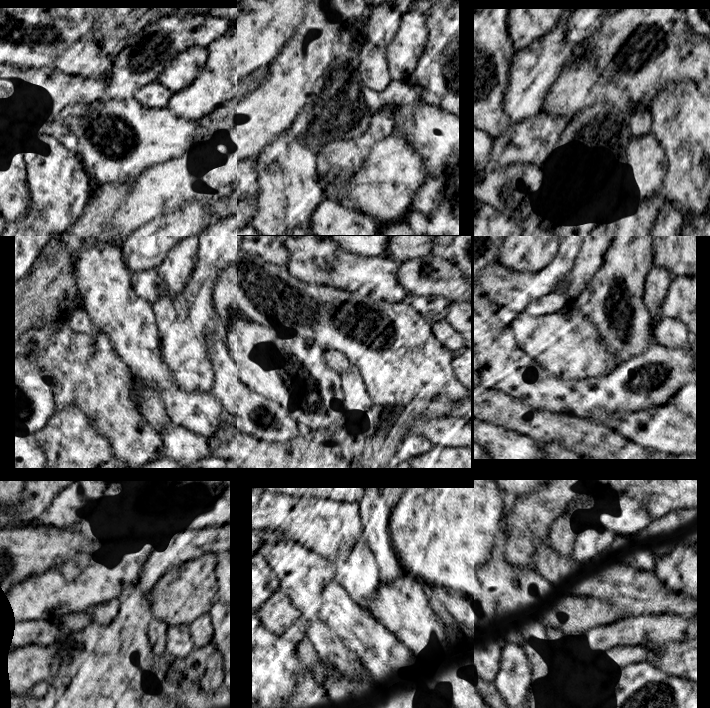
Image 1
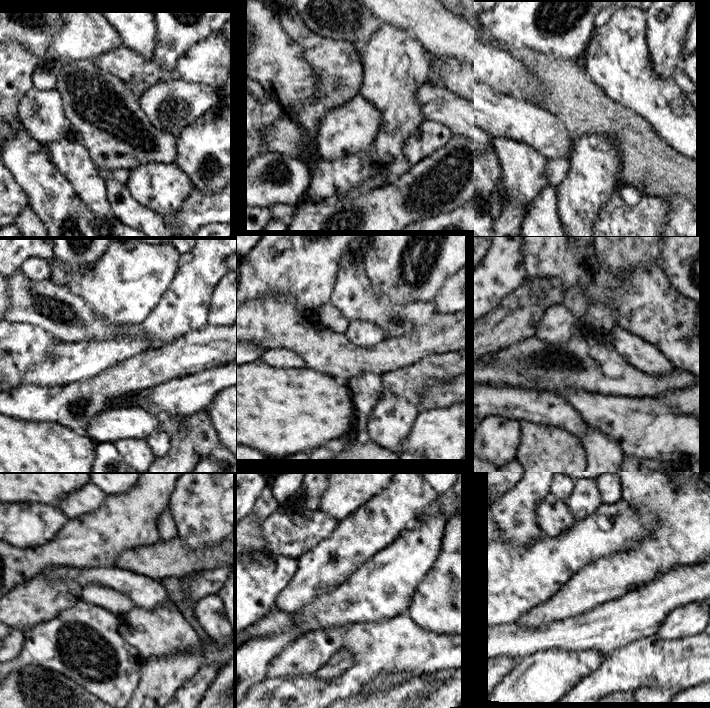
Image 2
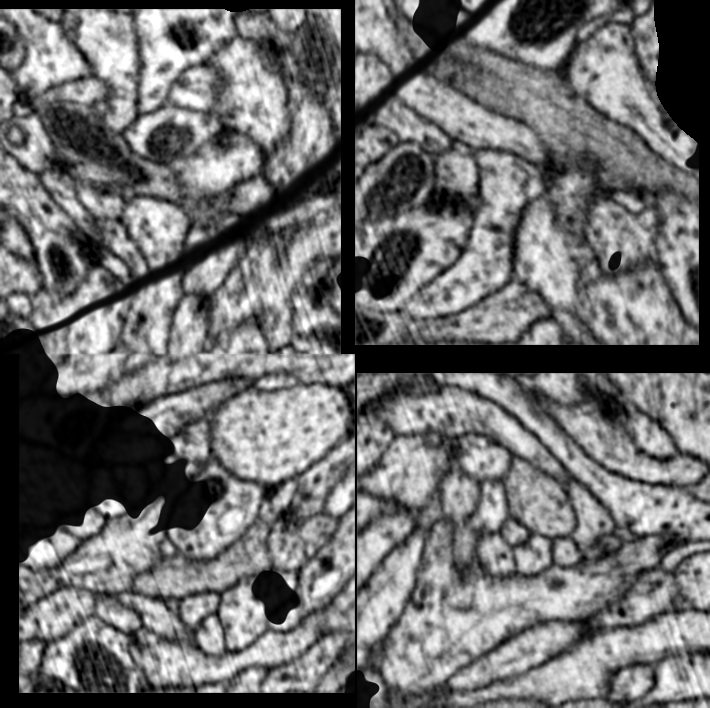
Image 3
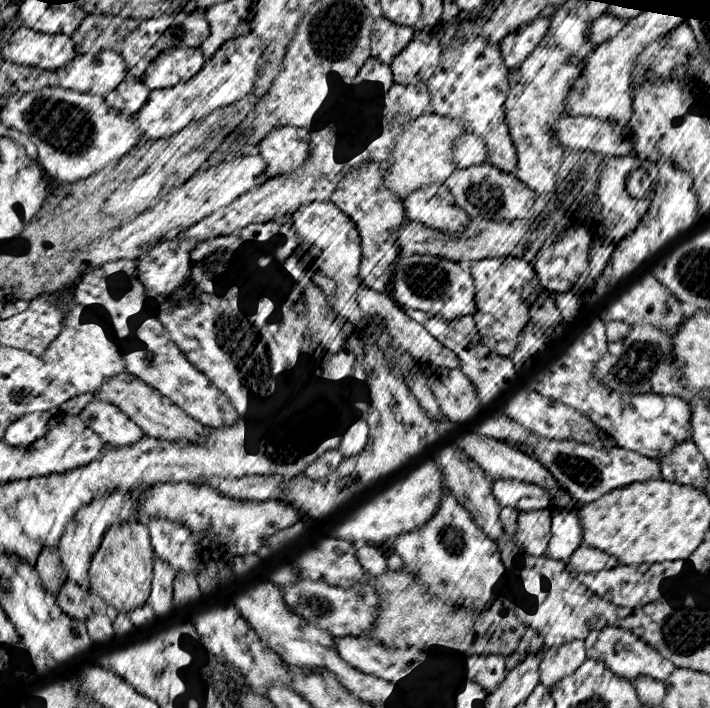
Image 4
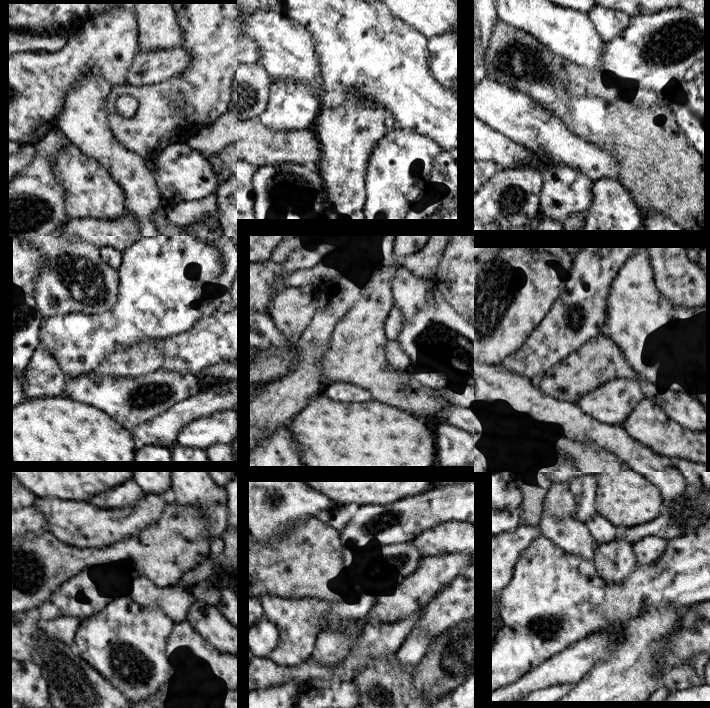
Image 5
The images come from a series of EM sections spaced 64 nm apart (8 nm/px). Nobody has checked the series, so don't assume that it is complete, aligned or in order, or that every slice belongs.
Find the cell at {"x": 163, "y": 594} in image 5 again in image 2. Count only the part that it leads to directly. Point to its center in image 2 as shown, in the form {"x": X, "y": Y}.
{"x": 117, "y": 603}

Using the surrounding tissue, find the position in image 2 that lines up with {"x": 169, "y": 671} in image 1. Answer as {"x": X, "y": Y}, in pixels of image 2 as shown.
{"x": 598, "y": 520}

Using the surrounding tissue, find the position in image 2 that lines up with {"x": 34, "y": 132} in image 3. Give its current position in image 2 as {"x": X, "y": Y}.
{"x": 57, "y": 104}

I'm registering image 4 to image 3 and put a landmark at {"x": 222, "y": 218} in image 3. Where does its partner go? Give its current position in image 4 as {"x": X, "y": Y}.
{"x": 443, "y": 262}

